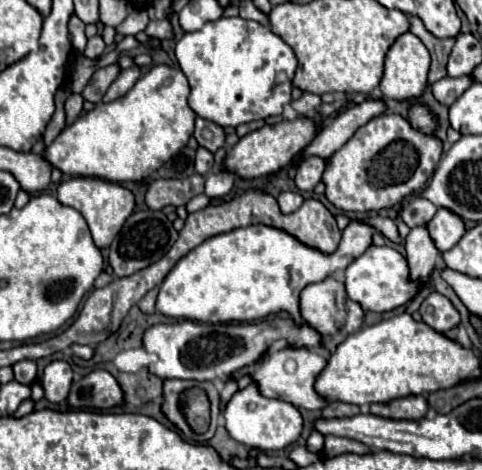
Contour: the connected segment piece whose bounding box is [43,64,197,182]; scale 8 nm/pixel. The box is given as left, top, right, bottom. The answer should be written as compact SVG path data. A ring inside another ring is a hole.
M153 66L135 86L109 104L81 114L75 124L61 130L43 156L69 176L91 176L109 182L141 182L175 156L193 134L195 112L187 104L189 84L179 68Z

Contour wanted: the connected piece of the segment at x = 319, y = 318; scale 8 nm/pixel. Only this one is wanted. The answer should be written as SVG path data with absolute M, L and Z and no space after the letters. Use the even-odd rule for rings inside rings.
M325 278L321 282L309 284L301 292L299 308L301 308L303 320L321 334L321 348L327 350L329 354L333 354L333 348L337 348L337 344L341 344L349 334L357 332L365 322L363 308L357 302L349 300L349 296L345 292L345 284L335 278Z

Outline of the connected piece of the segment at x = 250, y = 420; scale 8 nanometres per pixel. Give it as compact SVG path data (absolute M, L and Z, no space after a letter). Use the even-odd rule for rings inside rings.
M253 382L231 396L231 400L223 408L223 418L225 428L233 440L265 452L277 452L287 448L301 436L303 430L303 416L299 408L293 408L293 404L285 404L283 400L261 396L261 390Z

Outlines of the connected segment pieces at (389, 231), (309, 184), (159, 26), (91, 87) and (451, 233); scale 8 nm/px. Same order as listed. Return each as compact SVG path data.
M375 214L375 216L369 216L367 222L369 222L369 224L373 222L373 226L375 226L383 236L387 236L389 240L393 240L393 242L403 242L403 240L397 236L397 226L395 226L395 222L393 222L391 218Z
M317 156L307 158L297 168L297 176L295 176L297 190L313 190L321 182L323 172L325 172L325 160L323 158L317 158Z
M171 10L167 12L167 16L165 16L165 20L161 20L161 22L149 22L149 26L145 28L145 34L147 36L153 36L153 38L171 38L171 24L169 24L169 14L171 14Z
M117 62L111 64L111 66L99 68L99 70L93 74L93 78L89 80L89 84L85 86L85 90L83 90L83 98L89 100L89 102L99 104L101 98L105 96L107 88L111 86L111 82L119 76L119 72L121 72L121 66L119 66Z
M437 208L437 214L427 222L427 228L439 252L445 252L465 234L465 220L461 220L455 212L449 212L449 208Z

